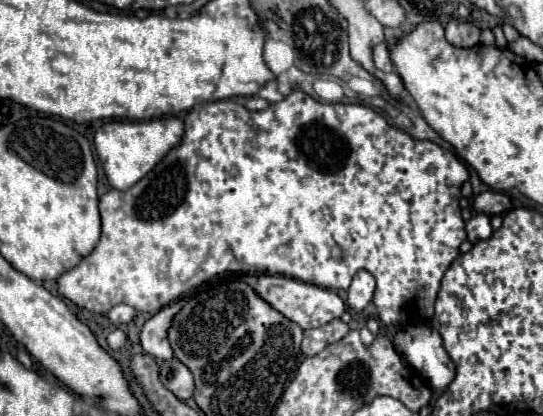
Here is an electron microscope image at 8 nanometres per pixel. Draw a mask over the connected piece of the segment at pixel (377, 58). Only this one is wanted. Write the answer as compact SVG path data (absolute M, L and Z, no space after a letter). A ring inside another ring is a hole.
M386 43L374 47L374 65L376 69L380 71L392 71L394 65L392 65L392 59L390 59L390 49Z

